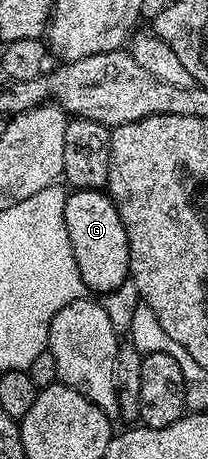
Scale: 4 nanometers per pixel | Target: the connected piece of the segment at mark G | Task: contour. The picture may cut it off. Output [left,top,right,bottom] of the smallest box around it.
[64,190,130,293]

